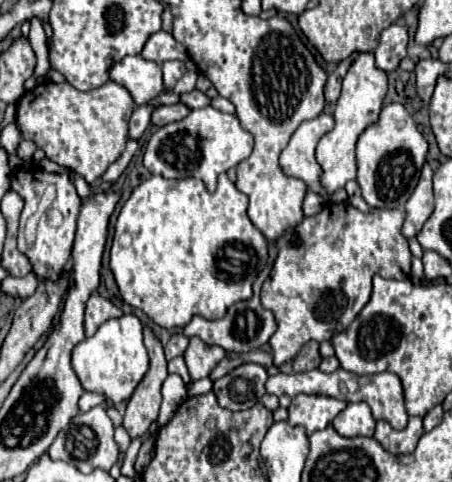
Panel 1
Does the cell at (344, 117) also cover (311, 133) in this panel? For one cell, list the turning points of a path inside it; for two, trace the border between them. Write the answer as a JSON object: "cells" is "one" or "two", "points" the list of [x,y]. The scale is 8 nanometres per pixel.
{"cells":"two","points":[[322,193],[324,189],[320,184],[320,176],[323,174],[323,169],[317,163],[316,148],[321,137],[333,130],[335,120],[332,115]]}

